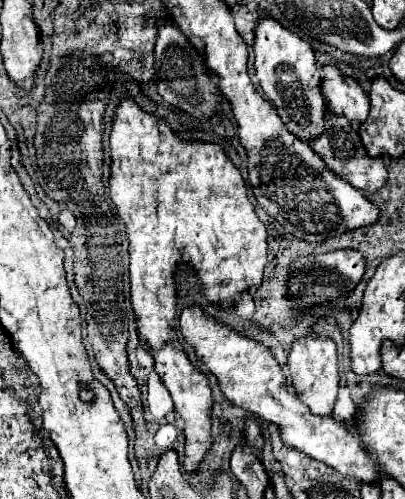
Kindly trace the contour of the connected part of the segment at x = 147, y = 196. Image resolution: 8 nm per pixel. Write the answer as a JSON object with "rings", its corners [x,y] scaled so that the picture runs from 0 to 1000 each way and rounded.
{"rings":[[[296,192],[296,204],[281,220],[281,244],[272,265],[272,397],[291,421],[291,433],[311,449],[311,469],[321,481],[321,605],[336,625],[341,673],[365,685],[385,725],[385,745],[405,774],[415,778],[430,822],[454,838],[454,874],[459,874],[459,918],[454,938],[474,946],[509,902],[523,890],[519,870],[519,814],[523,786],[514,762],[489,745],[459,717],[440,669],[435,669],[435,569],[430,541],[444,525],[479,533],[489,557],[509,573],[509,597],[523,609],[578,609],[583,589],[612,581],[617,573],[642,573],[652,533],[657,533],[657,453],[627,425],[622,405],[612,401],[607,369],[593,353],[593,341],[573,329],[543,289],[499,285],[499,281],[454,281],[430,265],[410,236],[385,228],[360,228],[326,192]]]}

